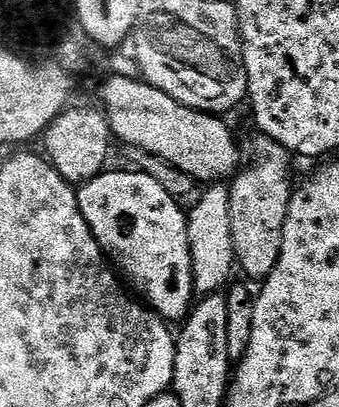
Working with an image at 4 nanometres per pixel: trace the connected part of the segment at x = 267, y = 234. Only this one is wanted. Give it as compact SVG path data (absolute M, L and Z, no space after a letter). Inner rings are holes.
M255 133L250 142L250 150L258 154L254 163L245 170L239 169L233 175L230 186L230 231L234 245L235 263L250 278L265 280L276 268L276 260L280 260L280 252L284 244L284 220L288 216L288 204L292 193L290 186L290 161L292 155L276 140L265 134Z

